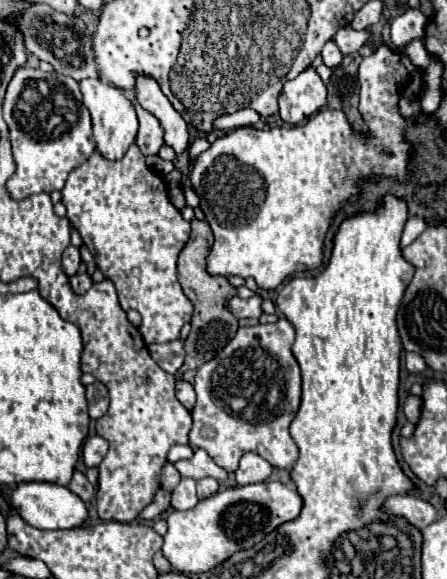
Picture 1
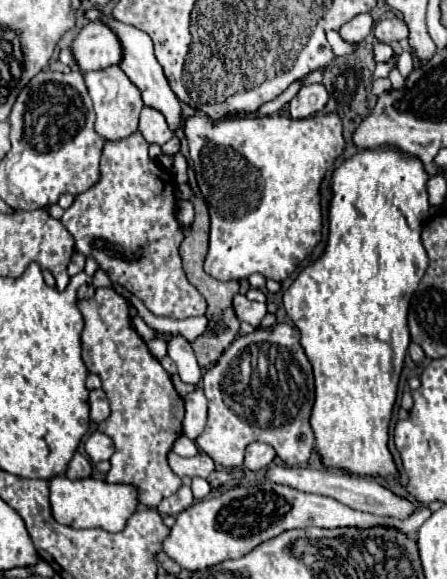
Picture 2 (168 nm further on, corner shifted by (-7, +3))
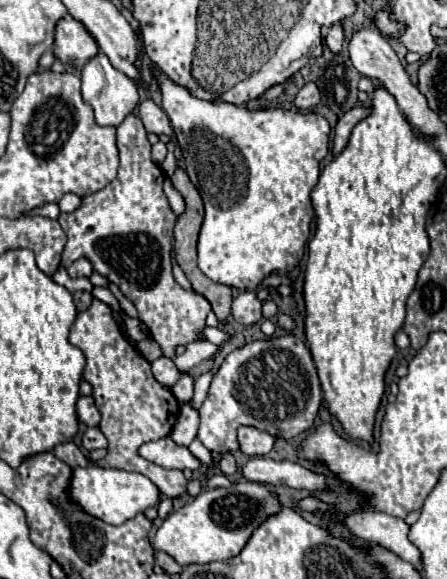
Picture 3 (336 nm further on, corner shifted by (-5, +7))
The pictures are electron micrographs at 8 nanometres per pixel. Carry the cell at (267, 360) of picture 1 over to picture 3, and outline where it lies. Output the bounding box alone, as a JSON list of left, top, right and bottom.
[198,332,322,454]

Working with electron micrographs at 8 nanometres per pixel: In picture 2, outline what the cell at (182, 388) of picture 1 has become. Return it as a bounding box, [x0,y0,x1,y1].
[182,388,206,440]

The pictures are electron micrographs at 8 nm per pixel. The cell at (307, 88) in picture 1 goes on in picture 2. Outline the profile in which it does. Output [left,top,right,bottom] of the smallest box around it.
[290,84,328,118]

